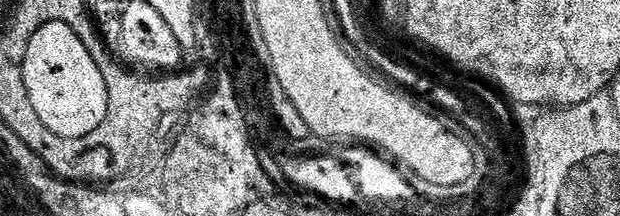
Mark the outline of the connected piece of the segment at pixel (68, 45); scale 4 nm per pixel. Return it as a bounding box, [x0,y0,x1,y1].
[23,22,110,140]

